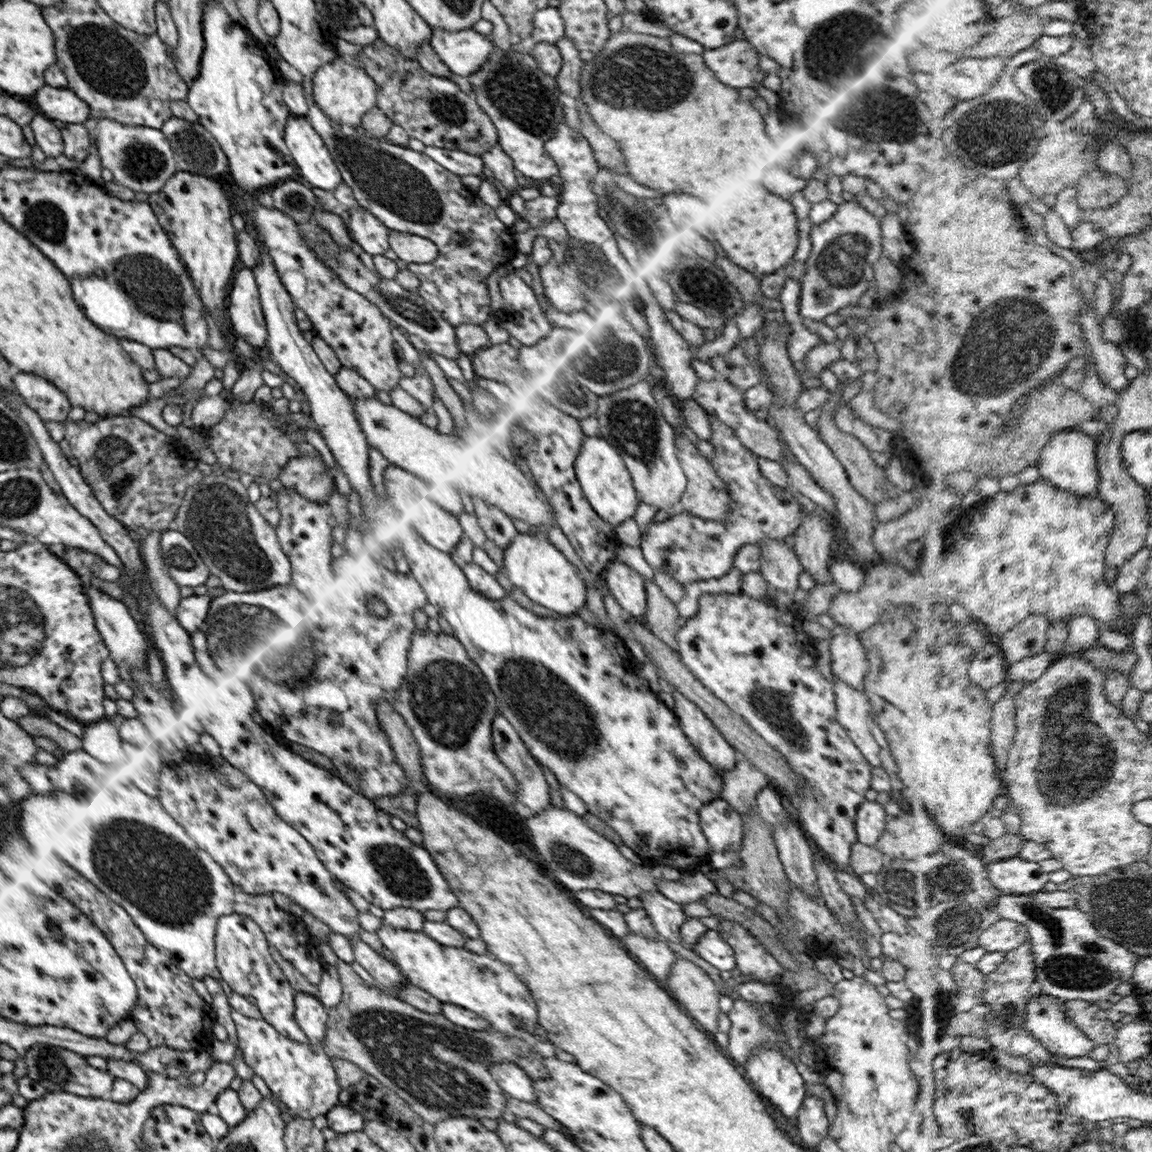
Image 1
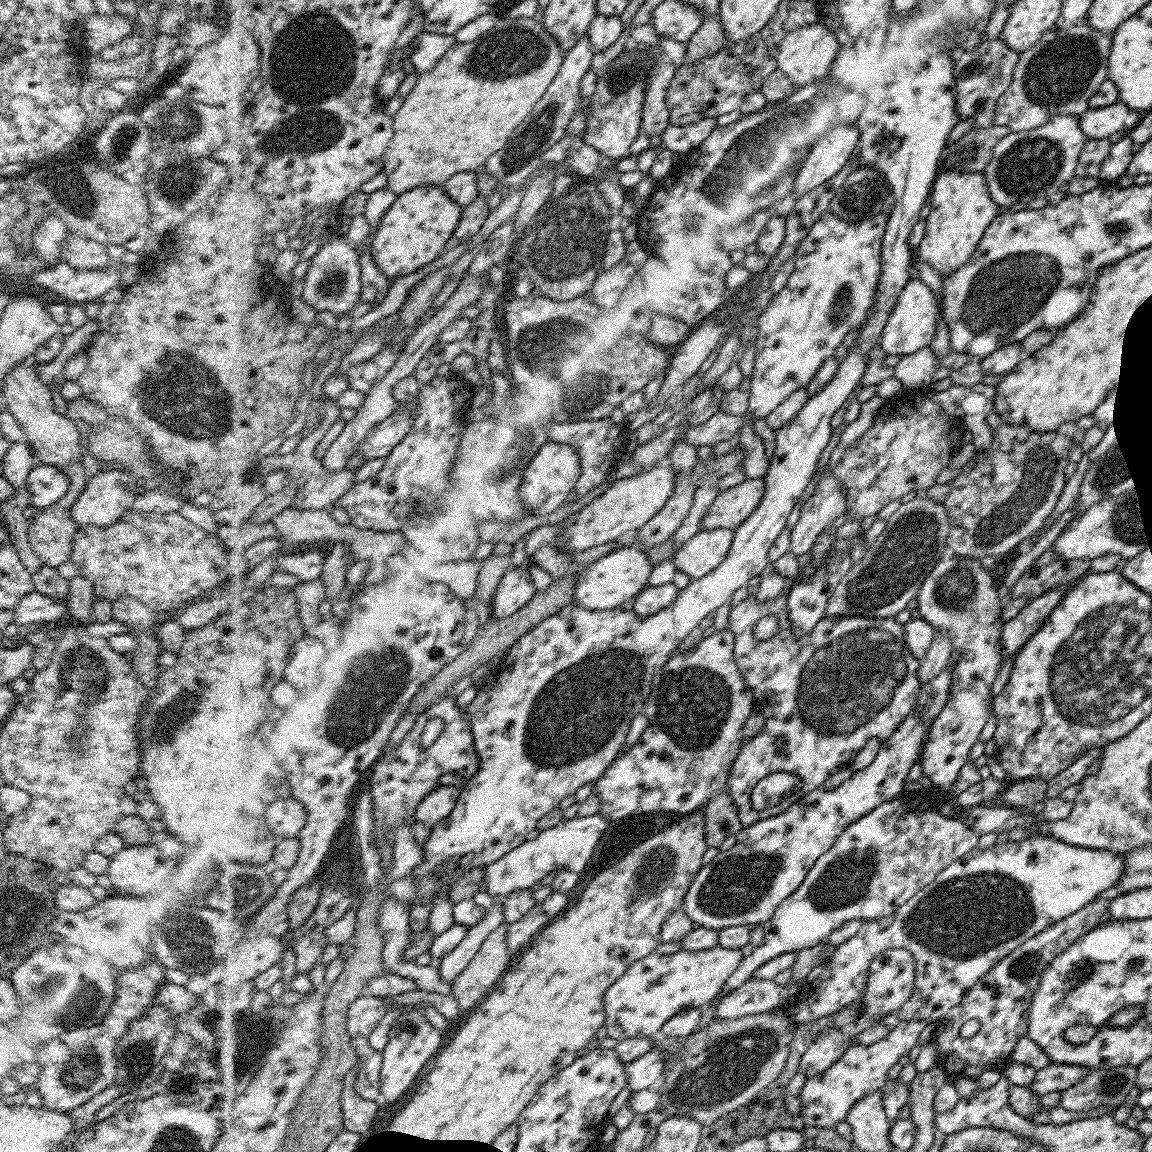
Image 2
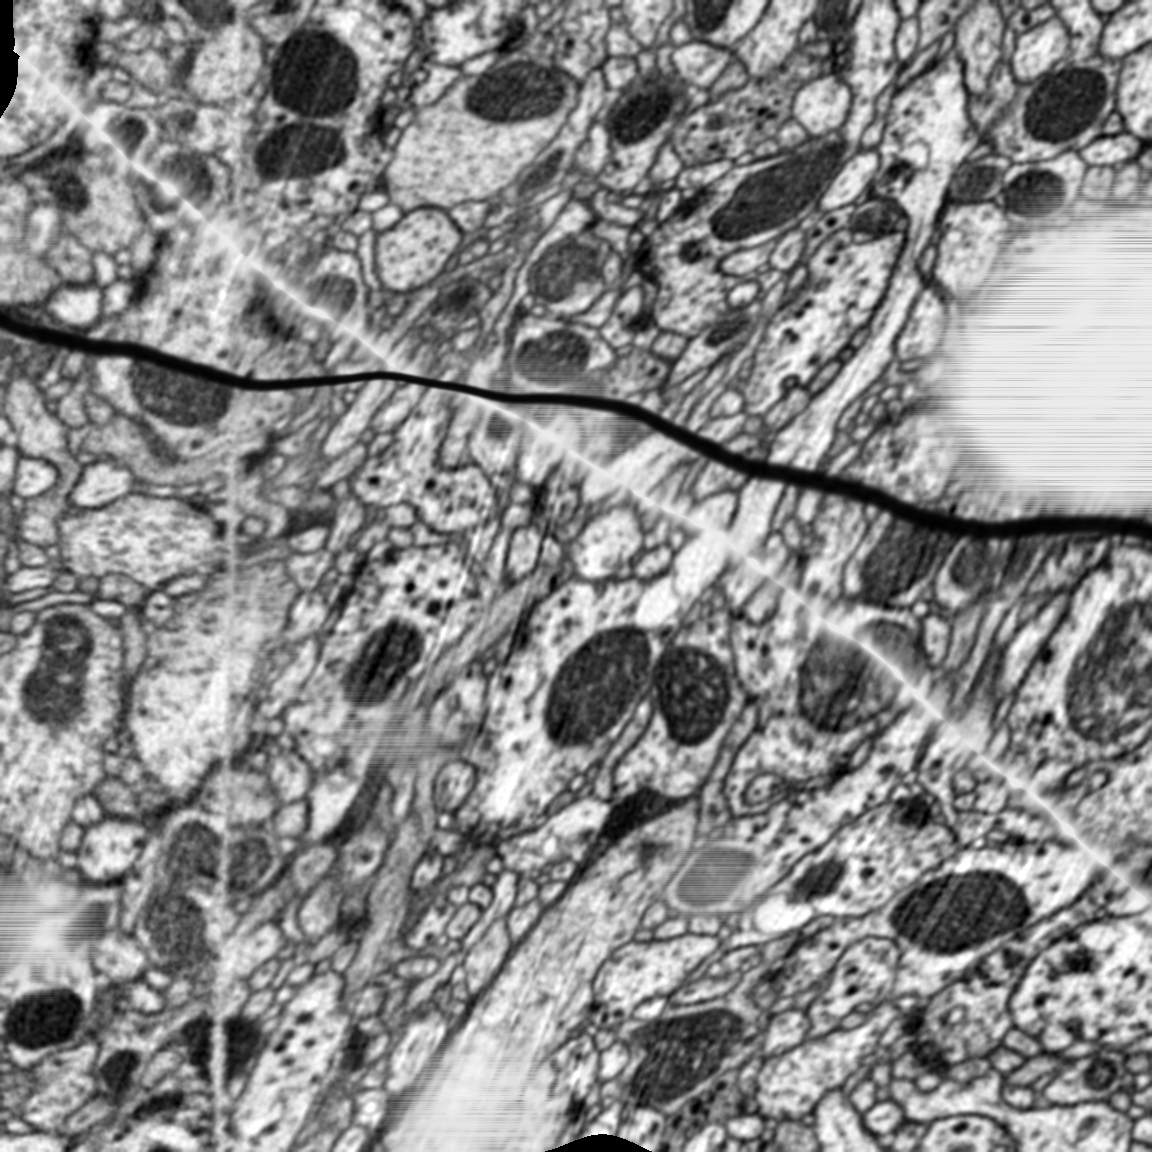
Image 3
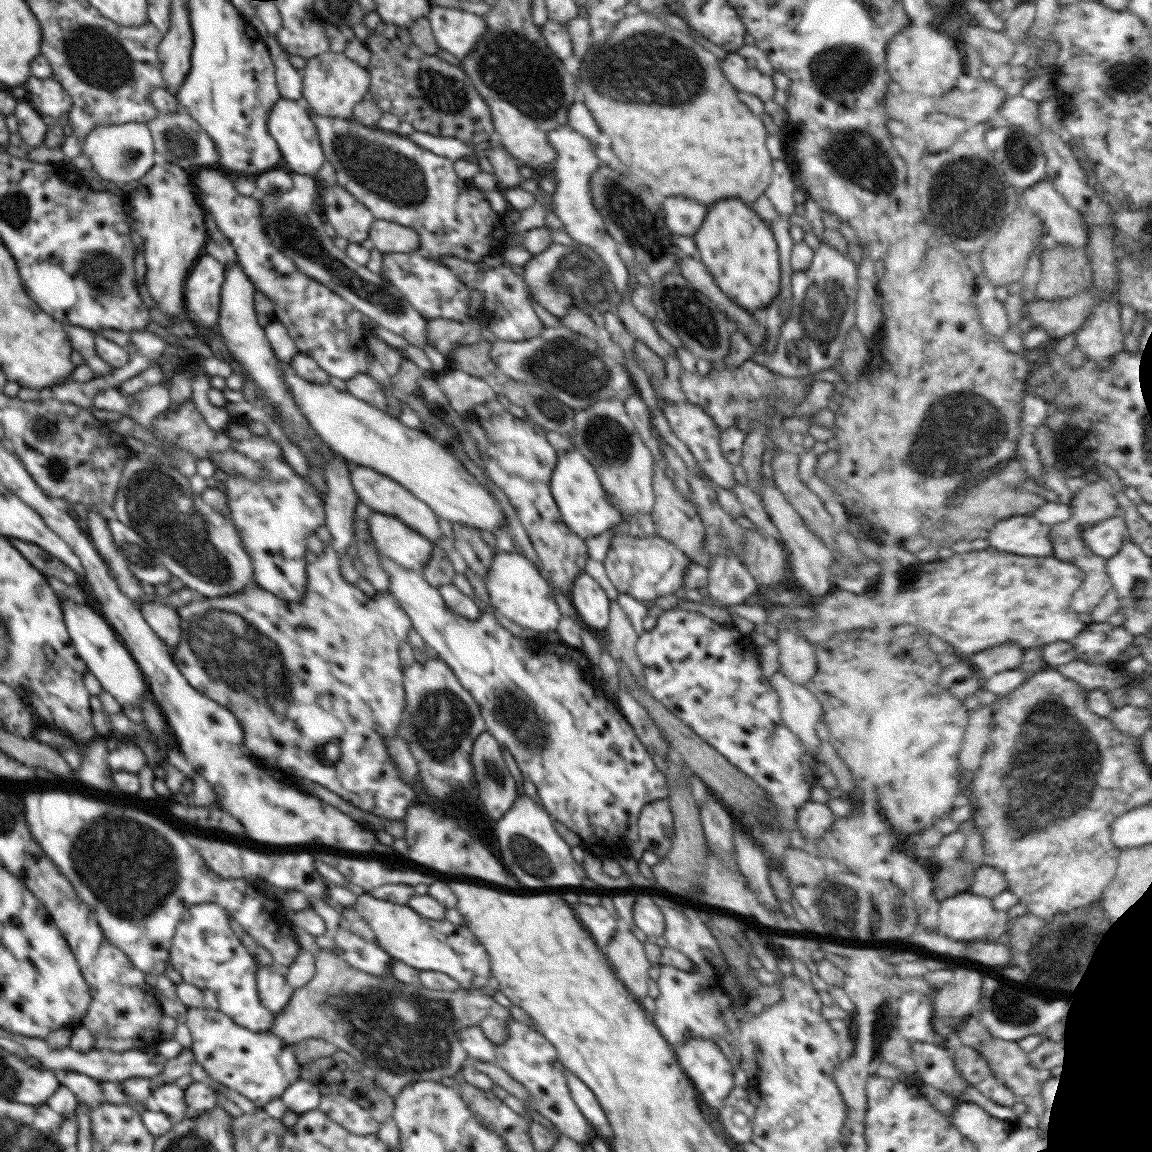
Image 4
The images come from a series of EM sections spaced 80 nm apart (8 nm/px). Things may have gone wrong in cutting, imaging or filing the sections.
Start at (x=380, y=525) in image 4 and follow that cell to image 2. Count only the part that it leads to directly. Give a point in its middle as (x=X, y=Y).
(x=707, y=548)

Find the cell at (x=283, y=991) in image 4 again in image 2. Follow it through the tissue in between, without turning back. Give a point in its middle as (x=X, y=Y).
(x=830, y=1044)

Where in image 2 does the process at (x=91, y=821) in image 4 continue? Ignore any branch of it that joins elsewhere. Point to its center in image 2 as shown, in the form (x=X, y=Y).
(x=978, y=909)

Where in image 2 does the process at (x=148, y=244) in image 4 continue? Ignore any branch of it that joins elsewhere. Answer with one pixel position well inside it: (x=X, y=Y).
(x=960, y=204)

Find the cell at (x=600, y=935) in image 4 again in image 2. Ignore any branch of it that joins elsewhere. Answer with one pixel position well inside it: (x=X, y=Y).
(x=517, y=933)

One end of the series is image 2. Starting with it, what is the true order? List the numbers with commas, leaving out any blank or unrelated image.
2, 3, 1, 4

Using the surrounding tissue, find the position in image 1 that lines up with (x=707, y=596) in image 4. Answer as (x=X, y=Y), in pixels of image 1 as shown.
(x=754, y=579)

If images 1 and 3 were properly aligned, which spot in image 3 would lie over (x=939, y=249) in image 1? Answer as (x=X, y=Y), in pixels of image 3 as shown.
(x=228, y=297)

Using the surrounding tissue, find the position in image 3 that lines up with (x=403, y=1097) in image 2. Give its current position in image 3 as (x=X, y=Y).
(x=415, y=1083)

